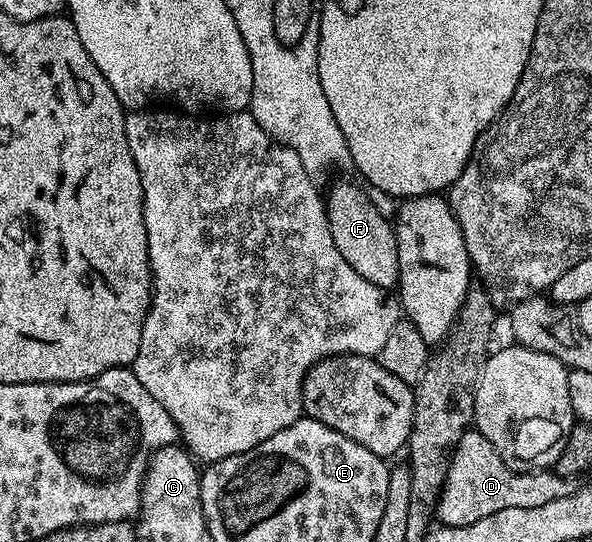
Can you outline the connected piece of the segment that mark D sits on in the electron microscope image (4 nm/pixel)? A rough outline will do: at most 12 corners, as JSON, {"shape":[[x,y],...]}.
{"shape":[[476,429],[450,456],[441,526],[536,508],[576,490],[557,470],[513,471]]}

